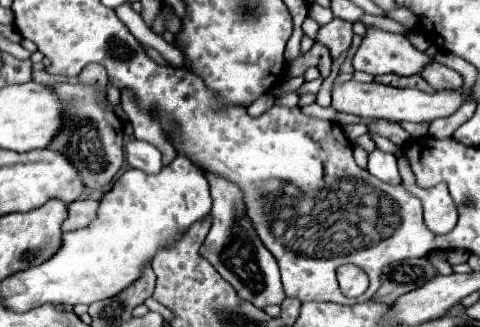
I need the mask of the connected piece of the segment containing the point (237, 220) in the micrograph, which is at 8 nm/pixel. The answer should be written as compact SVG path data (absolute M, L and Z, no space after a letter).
M207 173L205 177L209 179L209 185L211 185L213 225L199 253L221 273L221 277L227 283L231 283L231 287L239 293L243 301L259 309L265 309L269 305L279 305L285 299L285 291L279 279L279 267L275 257L259 241L251 221L245 215L241 189L223 177L207 175Z

